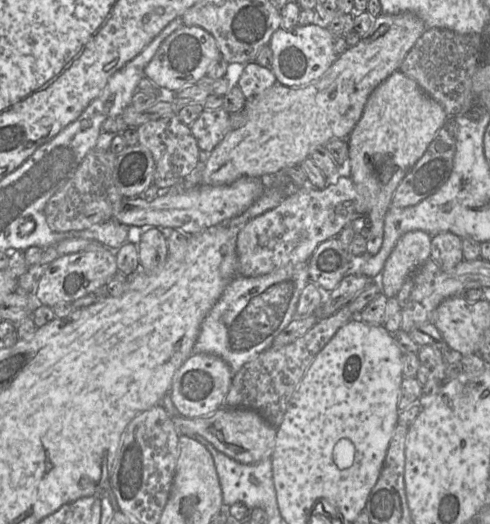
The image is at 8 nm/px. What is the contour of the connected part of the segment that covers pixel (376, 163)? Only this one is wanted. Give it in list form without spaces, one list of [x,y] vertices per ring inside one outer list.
[[[400,70],[393,72],[368,97],[362,116],[348,137],[350,178],[365,200],[371,225],[368,255],[381,248],[385,216],[397,186],[423,156],[447,117],[443,107]]]

